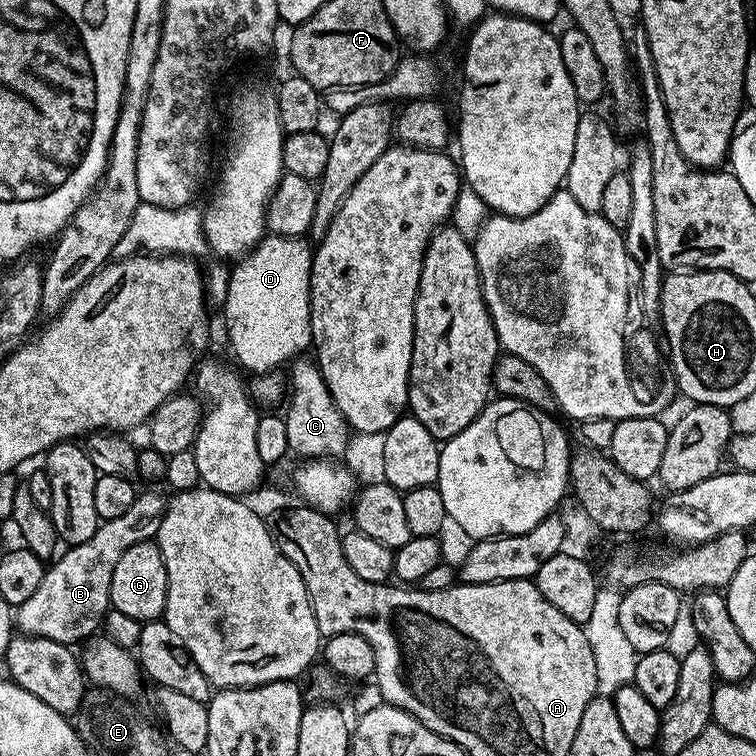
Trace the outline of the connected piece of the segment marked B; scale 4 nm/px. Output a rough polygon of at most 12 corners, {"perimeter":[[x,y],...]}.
{"perimeter":[[165,497],[71,545],[15,609],[21,635],[72,646],[99,631],[114,566],[155,541]]}

